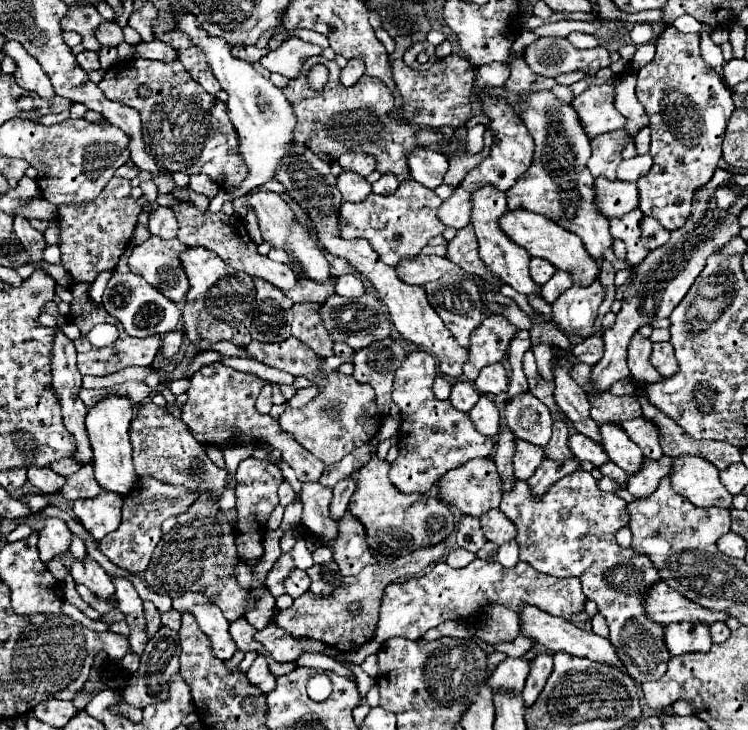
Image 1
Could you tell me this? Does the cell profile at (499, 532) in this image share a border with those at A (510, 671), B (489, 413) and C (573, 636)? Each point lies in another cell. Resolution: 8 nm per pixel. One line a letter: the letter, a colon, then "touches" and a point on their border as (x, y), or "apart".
A: apart
B: apart
C: apart

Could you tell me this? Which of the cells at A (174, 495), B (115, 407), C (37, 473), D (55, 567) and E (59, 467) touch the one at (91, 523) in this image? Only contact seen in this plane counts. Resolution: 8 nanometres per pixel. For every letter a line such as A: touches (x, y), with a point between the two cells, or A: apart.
A: touches (119, 524)
B: touches (114, 492)
C: apart
D: apart
E: apart

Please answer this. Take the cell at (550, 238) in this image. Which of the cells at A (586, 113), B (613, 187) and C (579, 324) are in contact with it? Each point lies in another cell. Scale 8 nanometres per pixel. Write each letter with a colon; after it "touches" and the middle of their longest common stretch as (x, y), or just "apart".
A: apart
B: apart
C: touches (585, 286)

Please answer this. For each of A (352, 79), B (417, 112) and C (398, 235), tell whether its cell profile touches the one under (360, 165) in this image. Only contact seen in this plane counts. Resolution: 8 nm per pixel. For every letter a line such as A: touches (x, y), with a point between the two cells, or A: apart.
A: apart
B: apart
C: apart

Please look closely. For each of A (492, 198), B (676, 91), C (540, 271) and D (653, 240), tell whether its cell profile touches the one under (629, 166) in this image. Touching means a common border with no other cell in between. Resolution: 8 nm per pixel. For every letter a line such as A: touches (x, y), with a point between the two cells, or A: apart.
A: apart
B: touches (650, 167)
C: apart
D: apart

